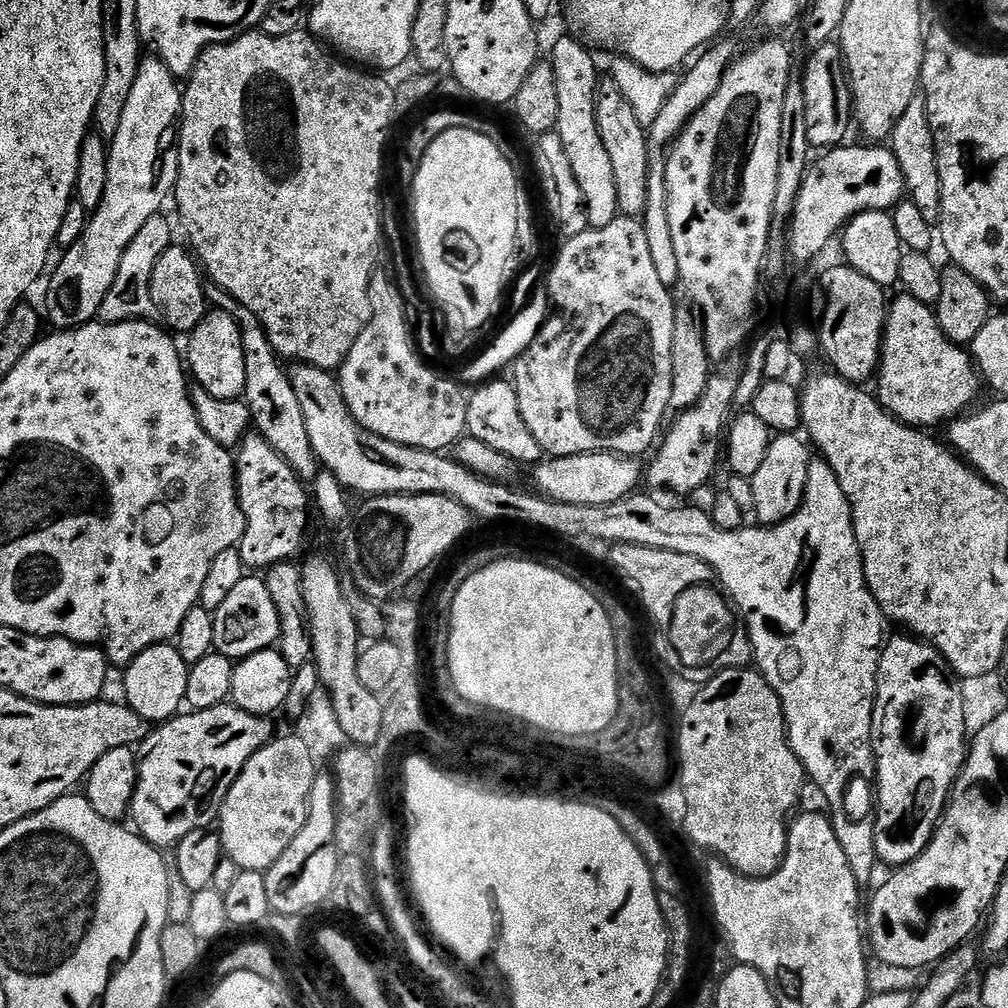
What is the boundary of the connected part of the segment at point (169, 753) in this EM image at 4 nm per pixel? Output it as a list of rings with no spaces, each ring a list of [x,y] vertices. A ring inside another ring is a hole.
[[[225,702],[210,710],[185,711],[153,727],[150,735],[138,745],[136,789],[130,809],[130,820],[133,820],[131,823],[135,831],[147,844],[163,850],[175,849],[182,842],[182,838],[186,838],[186,834],[194,830],[215,825],[226,794],[230,786],[234,786],[238,774],[242,774],[246,762],[250,762],[254,753],[273,740],[272,723],[267,716],[246,714],[246,710],[231,702]]]

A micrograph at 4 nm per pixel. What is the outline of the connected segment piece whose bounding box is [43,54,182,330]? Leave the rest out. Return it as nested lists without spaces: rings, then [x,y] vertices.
[[[148,54],[141,59],[122,120],[108,144],[106,194],[102,194],[102,202],[89,215],[82,238],[63,249],[64,257],[57,262],[56,269],[54,264],[52,277],[51,272],[47,277],[48,297],[43,311],[53,329],[80,328],[99,317],[102,302],[114,286],[122,254],[126,254],[138,230],[153,223],[152,215],[163,206],[164,199],[173,195],[180,153],[177,124],[182,107],[182,88],[176,84],[177,77],[159,56]]]

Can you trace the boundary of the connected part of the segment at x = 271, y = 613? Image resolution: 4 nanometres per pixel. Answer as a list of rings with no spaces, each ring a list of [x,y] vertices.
[[[245,575],[214,611],[214,649],[223,656],[229,656],[233,662],[273,647],[280,638],[280,619],[274,598],[270,598],[267,583],[256,576],[259,575]]]

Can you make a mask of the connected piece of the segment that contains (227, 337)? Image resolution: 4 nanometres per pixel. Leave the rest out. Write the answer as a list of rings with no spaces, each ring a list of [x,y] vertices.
[[[219,310],[205,311],[202,322],[187,337],[186,364],[190,376],[199,387],[206,389],[214,398],[241,399],[246,386],[246,357],[242,355],[242,334],[238,322],[230,314]]]

